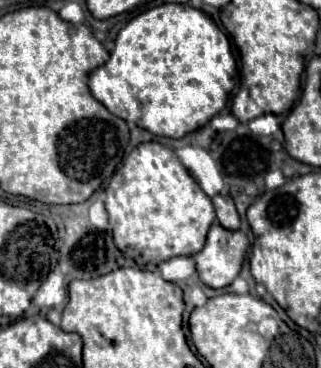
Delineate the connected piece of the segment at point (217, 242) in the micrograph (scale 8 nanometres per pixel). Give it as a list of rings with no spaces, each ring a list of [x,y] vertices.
[[[213,223],[205,247],[195,255],[197,273],[207,287],[223,289],[239,275],[249,239],[241,231],[229,231]]]

